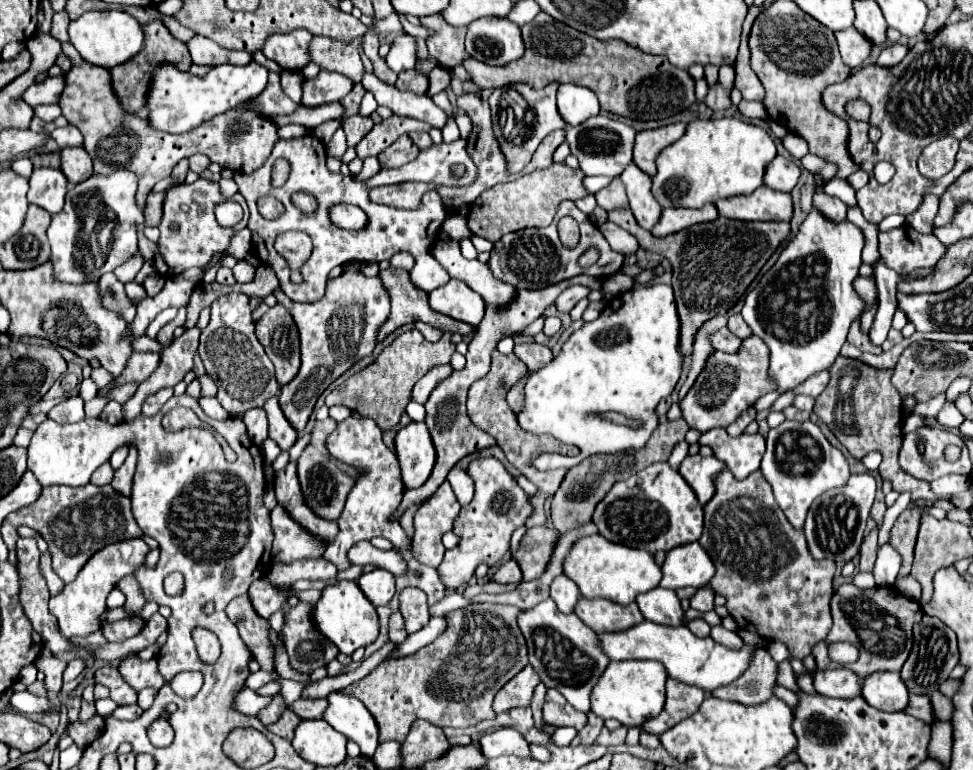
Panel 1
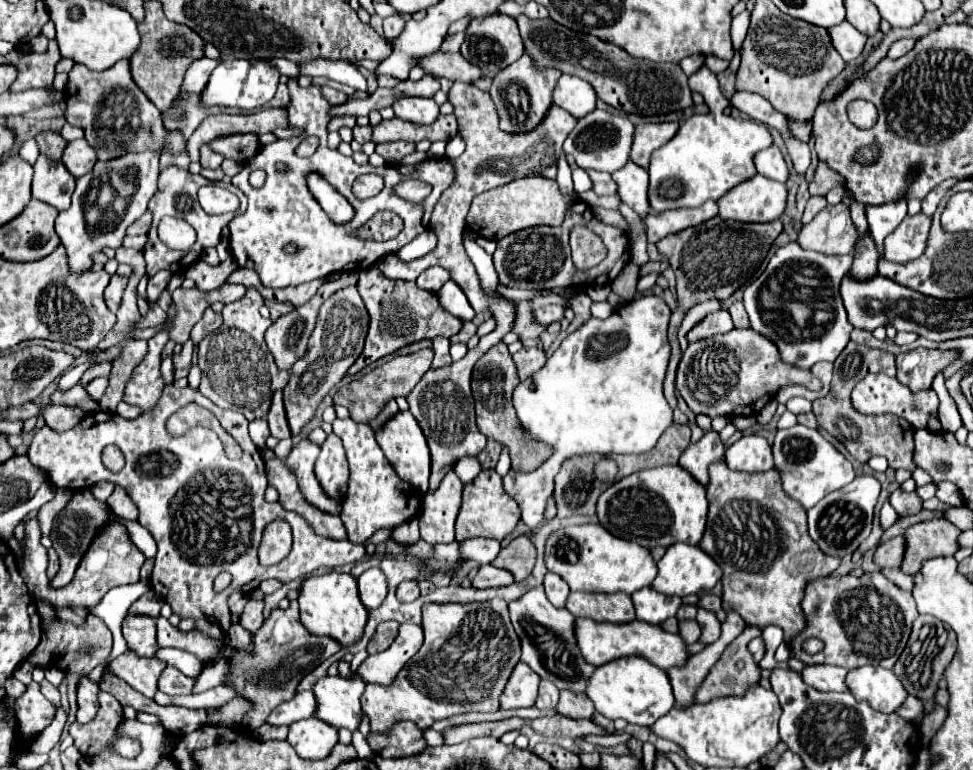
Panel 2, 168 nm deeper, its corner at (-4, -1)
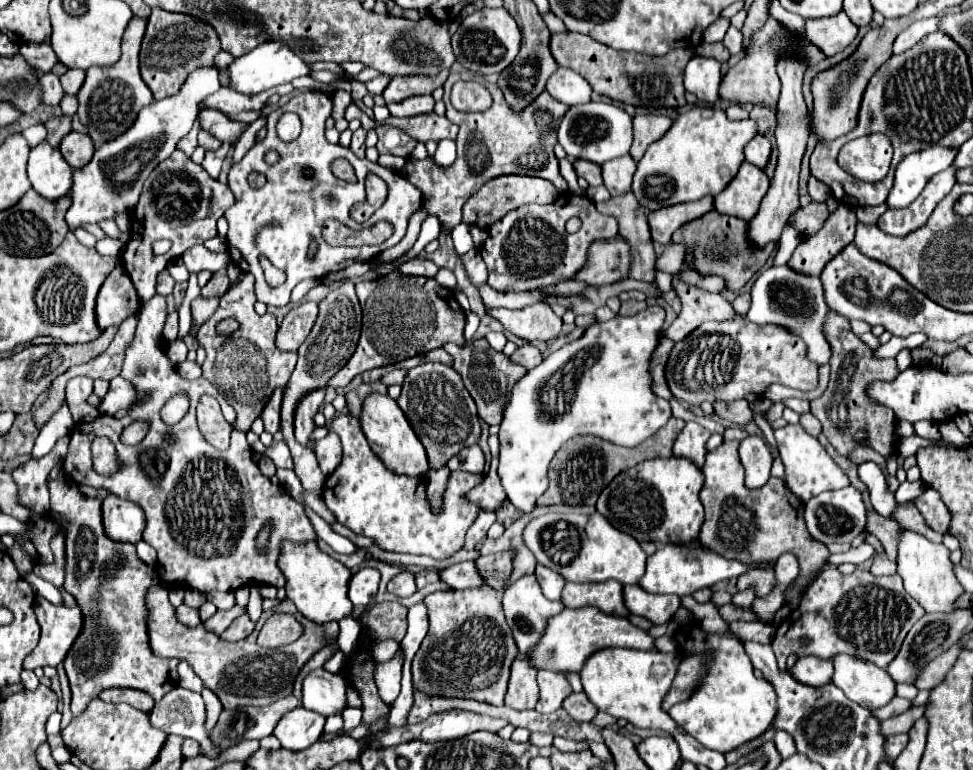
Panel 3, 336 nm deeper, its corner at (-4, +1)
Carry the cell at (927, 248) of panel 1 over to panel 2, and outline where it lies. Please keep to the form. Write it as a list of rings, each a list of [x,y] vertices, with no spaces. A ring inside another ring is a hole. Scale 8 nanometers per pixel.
[[[918,213],[914,217],[906,217],[896,231],[892,231],[884,241],[884,257],[892,263],[910,263],[924,255],[930,217]]]

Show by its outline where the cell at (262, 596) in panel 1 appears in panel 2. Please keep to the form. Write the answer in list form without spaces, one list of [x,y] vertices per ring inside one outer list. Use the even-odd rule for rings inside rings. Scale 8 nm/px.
[[[250,599],[250,601],[246,603],[246,607],[244,607],[242,617],[240,617],[240,625],[246,627],[248,631],[256,633],[256,631],[262,627],[262,623],[264,623],[262,611],[264,611],[264,601],[262,601],[262,599],[260,599],[260,601],[258,601],[258,599]]]

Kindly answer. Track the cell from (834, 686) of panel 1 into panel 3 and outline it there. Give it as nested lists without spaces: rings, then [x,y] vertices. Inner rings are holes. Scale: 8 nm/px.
[[[800,657],[796,661],[796,665],[790,669],[790,675],[804,683],[804,685],[812,685],[812,687],[820,687],[824,683],[830,683],[832,679],[832,661],[824,661],[820,657]]]

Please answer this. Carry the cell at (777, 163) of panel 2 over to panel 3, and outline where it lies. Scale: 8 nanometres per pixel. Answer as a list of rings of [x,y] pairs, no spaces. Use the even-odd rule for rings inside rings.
[[[756,135],[746,147],[744,147],[744,155],[746,155],[746,161],[750,161],[752,165],[764,169],[766,163],[768,163],[768,157],[770,157],[770,141],[762,135]]]

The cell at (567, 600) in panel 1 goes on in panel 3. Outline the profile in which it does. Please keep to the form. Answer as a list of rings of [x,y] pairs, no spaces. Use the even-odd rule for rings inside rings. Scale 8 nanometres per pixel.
[[[538,565],[534,573],[536,573],[536,579],[540,581],[544,597],[548,597],[548,599],[560,599],[566,581],[556,571],[552,571],[552,569],[544,567],[544,565]]]

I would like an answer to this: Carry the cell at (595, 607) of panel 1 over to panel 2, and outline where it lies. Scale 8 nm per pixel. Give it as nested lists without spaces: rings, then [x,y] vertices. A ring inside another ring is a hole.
[[[570,593],[566,609],[574,617],[592,621],[628,623],[636,619],[632,599],[626,593]]]

